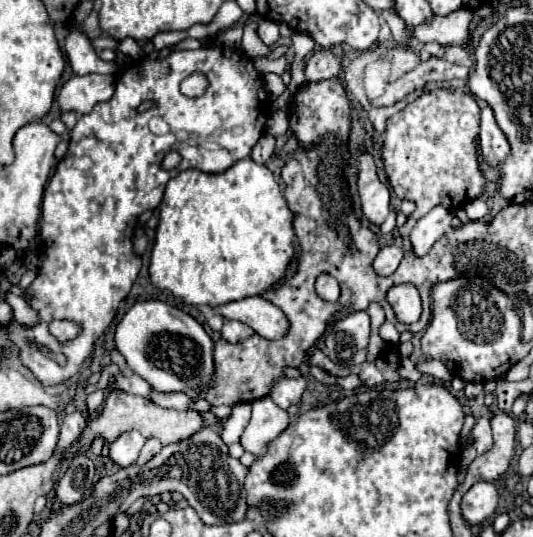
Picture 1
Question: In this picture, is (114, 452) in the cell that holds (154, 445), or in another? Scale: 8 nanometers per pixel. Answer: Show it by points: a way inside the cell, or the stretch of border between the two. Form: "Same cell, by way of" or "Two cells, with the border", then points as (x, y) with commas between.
Two cells, with the border (136, 464), (136, 460), (138, 459), (138, 456), (140, 456), (141, 449), (143, 448), (143, 445), (146, 443), (146, 438)

